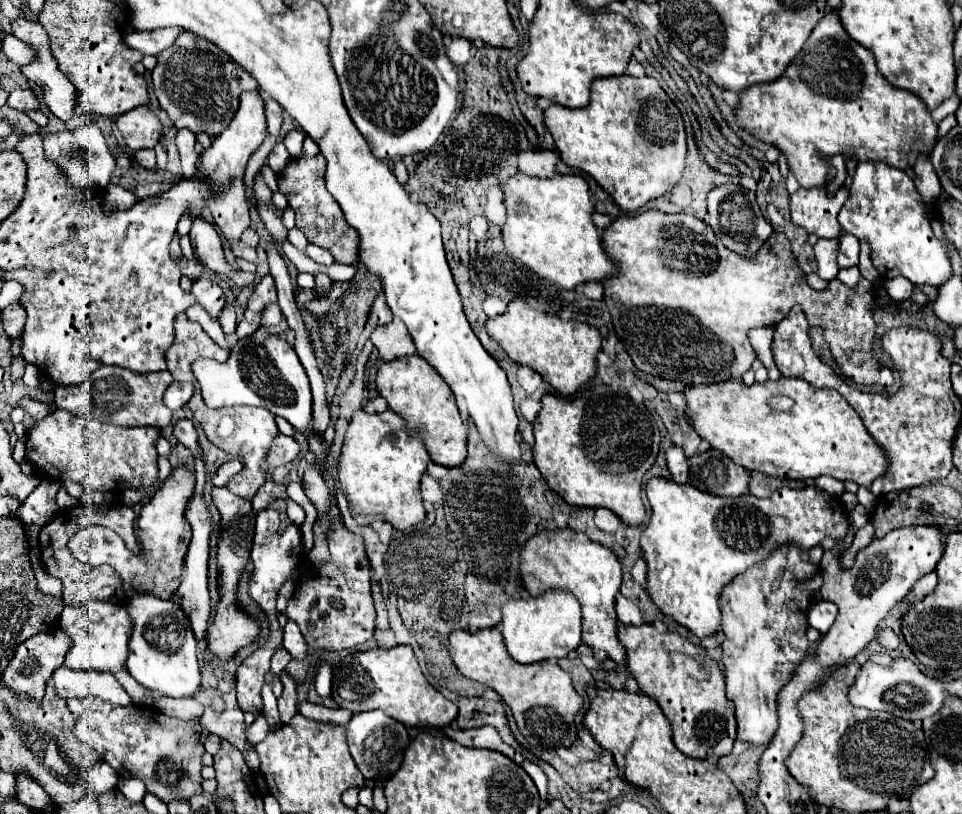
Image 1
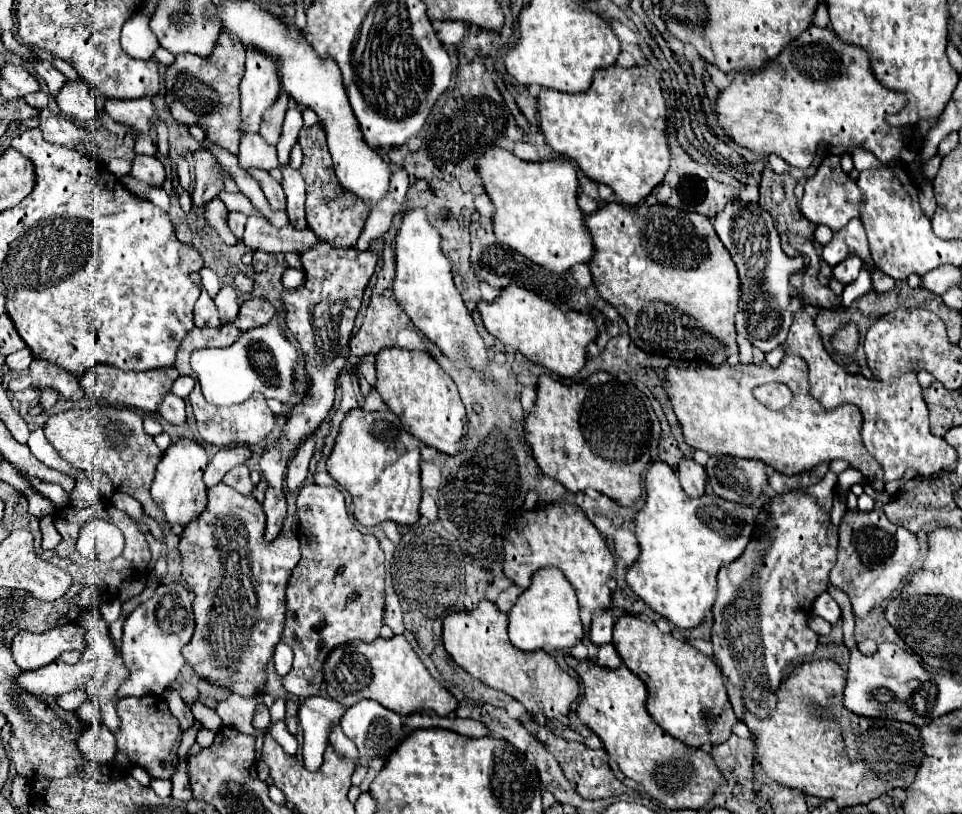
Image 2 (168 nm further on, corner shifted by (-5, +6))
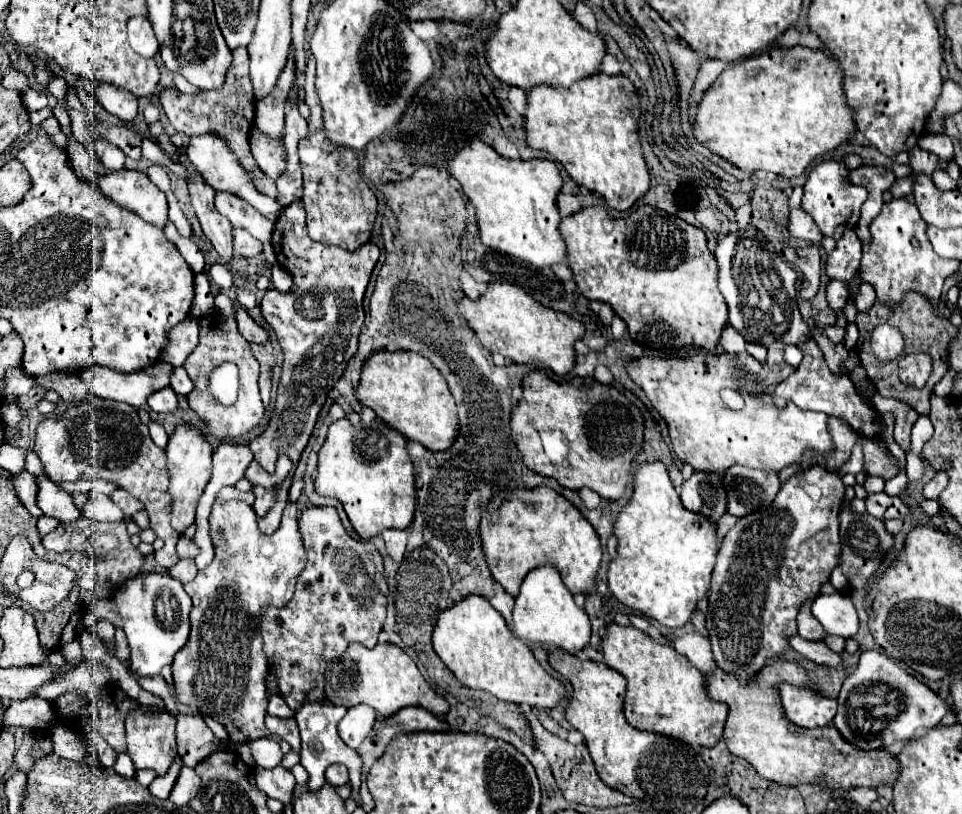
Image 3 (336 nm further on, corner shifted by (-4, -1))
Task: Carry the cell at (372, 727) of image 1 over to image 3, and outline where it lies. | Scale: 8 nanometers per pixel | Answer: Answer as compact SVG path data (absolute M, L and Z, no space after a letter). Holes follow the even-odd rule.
M355 705L339 721L337 725L339 737L343 739L345 745L349 745L351 749L357 749L367 737L367 733L373 729L375 719L377 719L375 709L371 709L369 705Z

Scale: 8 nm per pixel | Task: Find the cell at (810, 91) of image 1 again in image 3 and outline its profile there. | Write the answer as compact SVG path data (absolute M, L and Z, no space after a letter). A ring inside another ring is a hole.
M801 45L767 49L747 61L727 65L727 69L705 91L693 123L693 137L743 173L755 173L761 169L783 177L801 175L813 159L847 143L849 135L855 131L853 111L847 107L843 93L843 71L839 63L827 59L823 51L813 51Z

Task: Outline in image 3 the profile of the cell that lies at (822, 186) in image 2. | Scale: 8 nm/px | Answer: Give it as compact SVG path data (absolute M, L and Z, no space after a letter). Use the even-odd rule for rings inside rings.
M825 159L821 163L817 163L809 177L807 183L803 185L803 211L807 211L815 223L819 225L821 233L825 237L833 237L839 239L843 235L845 229L855 227L859 221L859 209L863 205L863 201L867 199L867 189L853 185L849 181L849 169L843 161L835 161L835 159Z

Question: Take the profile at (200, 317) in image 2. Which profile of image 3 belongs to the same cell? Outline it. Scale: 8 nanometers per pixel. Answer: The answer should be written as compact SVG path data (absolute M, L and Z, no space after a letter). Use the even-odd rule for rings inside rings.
M189 317L187 321L181 321L179 325L175 325L175 329L171 329L167 337L167 349L163 349L159 361L167 361L173 367L183 365L191 349L195 349L197 341L199 341L199 325L193 317Z

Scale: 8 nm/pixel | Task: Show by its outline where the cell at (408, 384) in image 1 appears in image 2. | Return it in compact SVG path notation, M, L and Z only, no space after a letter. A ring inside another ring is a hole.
M386 348L376 356L376 384L388 408L398 414L404 428L422 444L444 454L458 454L468 426L464 404L458 396L454 380L440 368L440 364L422 350Z

